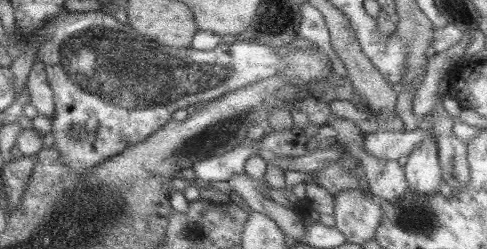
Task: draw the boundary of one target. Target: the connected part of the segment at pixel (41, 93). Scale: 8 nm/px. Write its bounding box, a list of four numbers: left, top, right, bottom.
[26,61,55,117]

